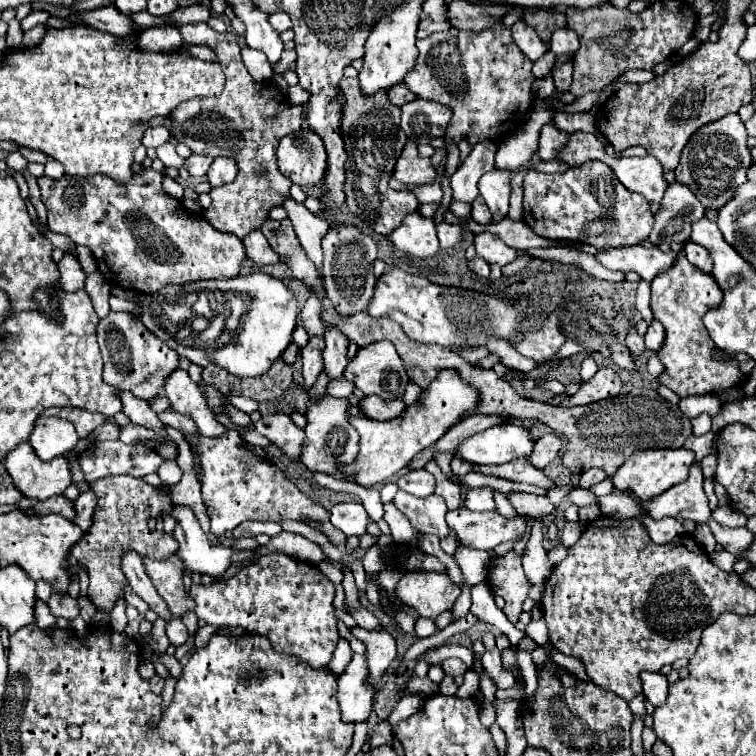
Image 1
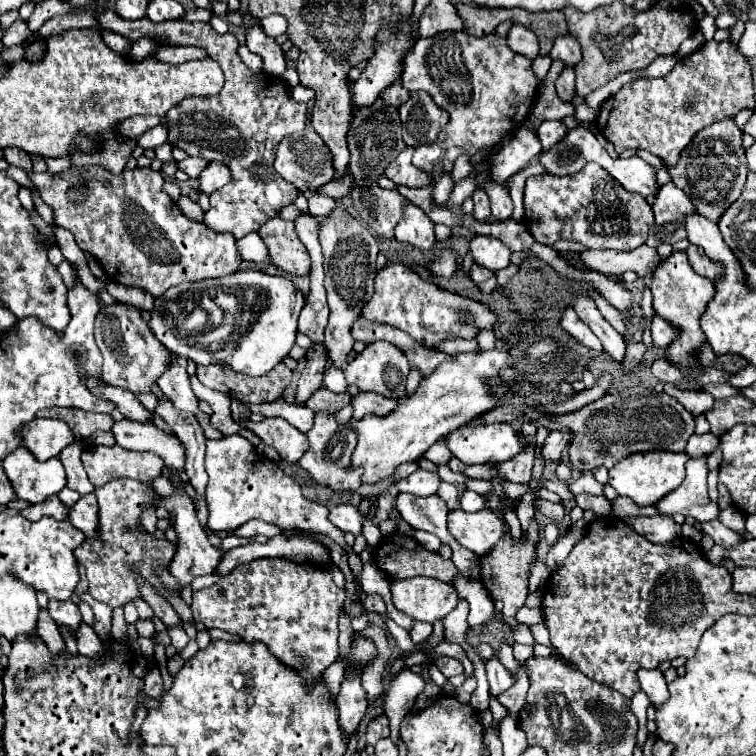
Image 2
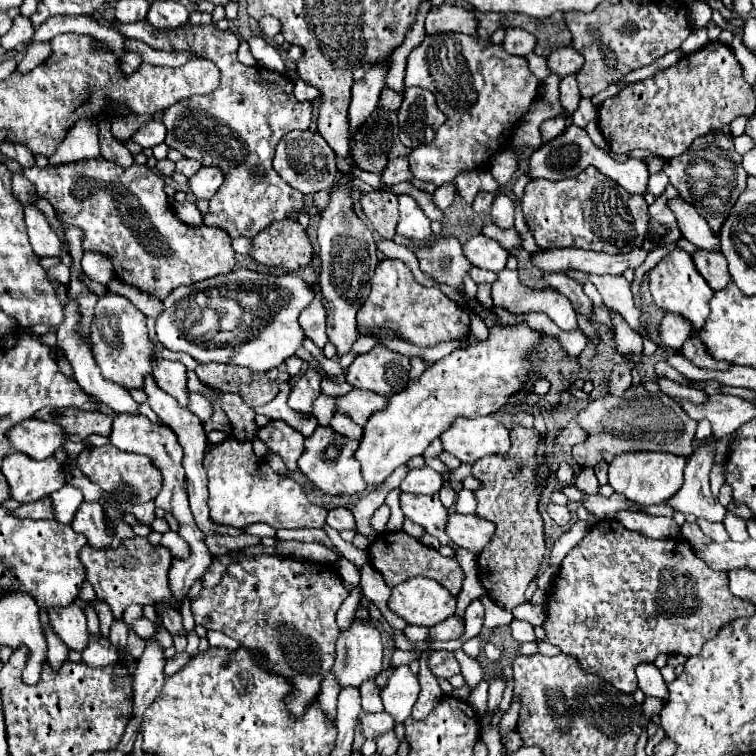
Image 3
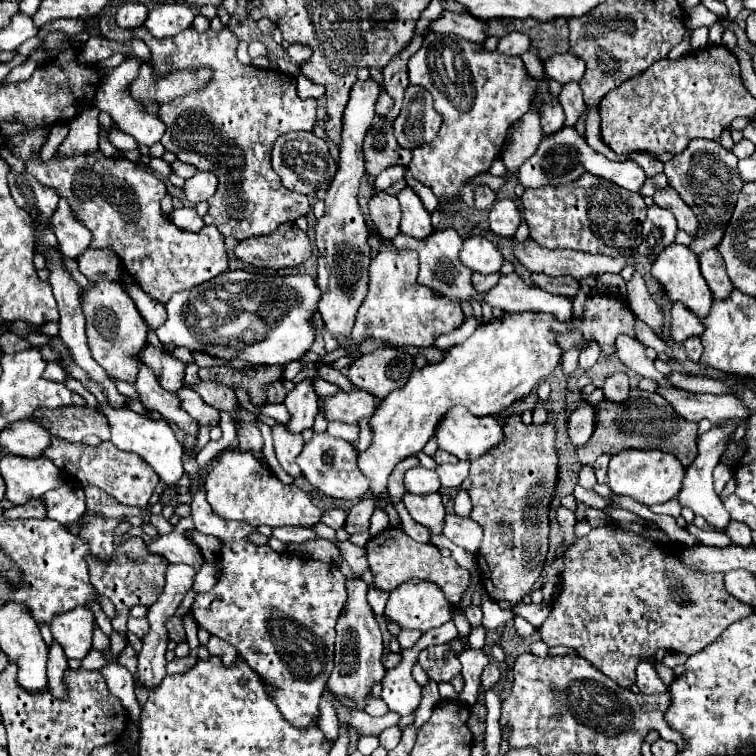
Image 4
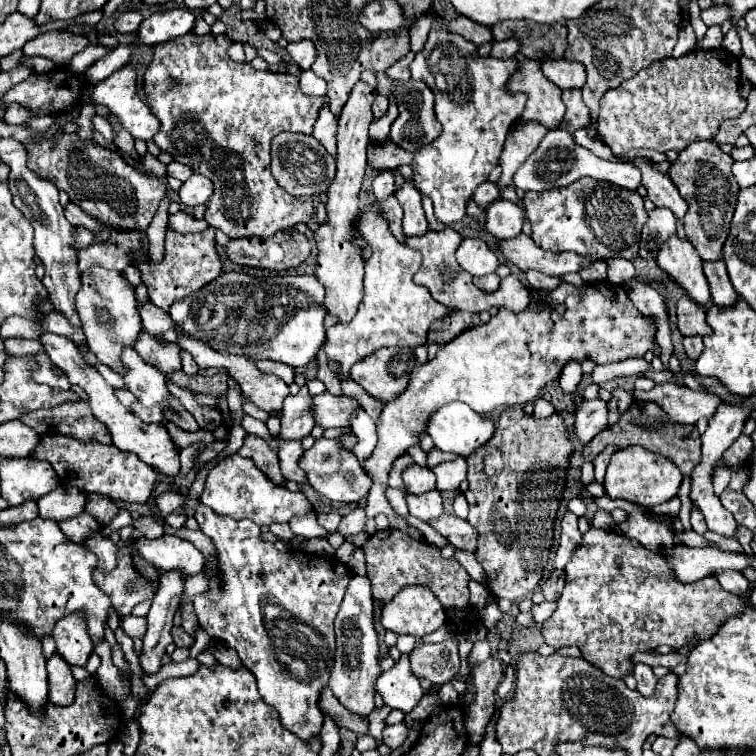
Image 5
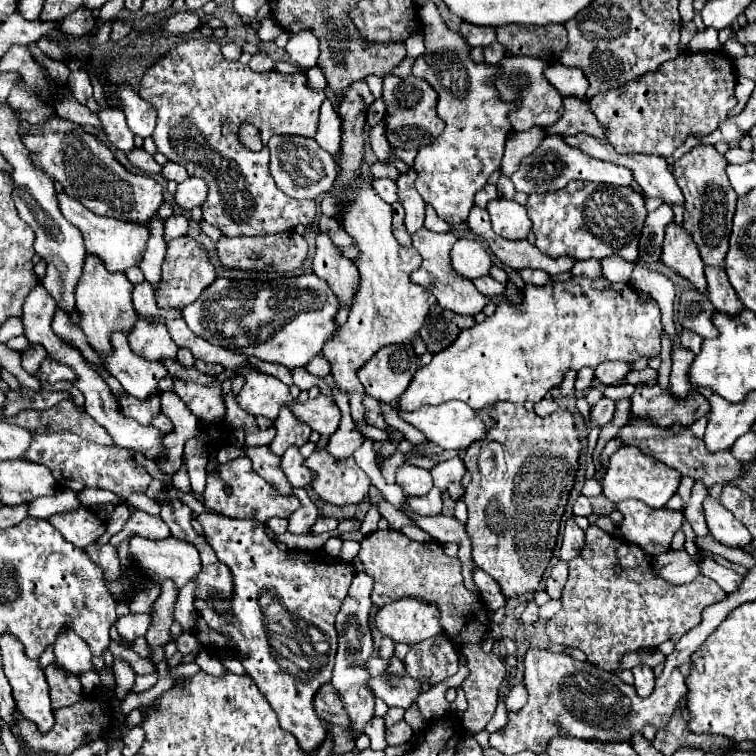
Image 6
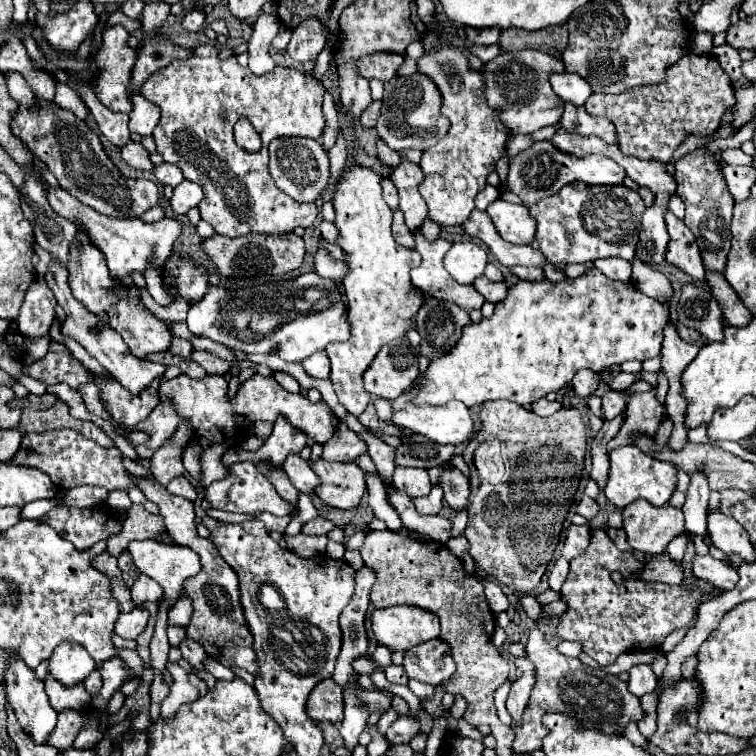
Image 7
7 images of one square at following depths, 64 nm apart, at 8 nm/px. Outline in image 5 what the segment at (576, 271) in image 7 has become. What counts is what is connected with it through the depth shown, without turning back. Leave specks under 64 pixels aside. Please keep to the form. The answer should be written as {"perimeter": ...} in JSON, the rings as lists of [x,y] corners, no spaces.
{"perimeter":[[[596,261],[579,272],[584,282],[598,283],[607,278],[607,266],[603,261]]]}

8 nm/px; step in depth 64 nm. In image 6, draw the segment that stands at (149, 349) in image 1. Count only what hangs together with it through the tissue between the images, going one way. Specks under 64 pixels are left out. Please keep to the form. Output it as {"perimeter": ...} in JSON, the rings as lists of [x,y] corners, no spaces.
{"perimeter":[[[86,256],[84,272],[78,280],[78,288],[74,290],[76,308],[82,312],[82,332],[88,338],[88,344],[104,354],[110,350],[110,332],[124,332],[128,334],[134,326],[138,314],[132,306],[132,284],[124,274],[112,274],[106,266],[98,260],[98,256]]]}

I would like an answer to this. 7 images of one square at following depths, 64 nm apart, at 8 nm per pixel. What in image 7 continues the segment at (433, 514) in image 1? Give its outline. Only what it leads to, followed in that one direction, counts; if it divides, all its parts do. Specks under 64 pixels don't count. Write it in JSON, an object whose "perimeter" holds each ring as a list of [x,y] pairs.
{"perimeter":[[[434,486],[428,496],[414,498],[412,502],[420,514],[440,514],[440,510],[442,510],[442,488]]]}

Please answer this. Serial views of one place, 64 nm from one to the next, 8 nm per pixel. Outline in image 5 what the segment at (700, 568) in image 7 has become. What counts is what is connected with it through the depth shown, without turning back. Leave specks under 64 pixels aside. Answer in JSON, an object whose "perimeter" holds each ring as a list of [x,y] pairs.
{"perimeter":[[[712,572],[712,576],[718,576],[718,582],[722,584],[722,588],[726,588],[726,592],[734,592],[736,596],[748,592],[750,582],[742,576],[742,572]]]}

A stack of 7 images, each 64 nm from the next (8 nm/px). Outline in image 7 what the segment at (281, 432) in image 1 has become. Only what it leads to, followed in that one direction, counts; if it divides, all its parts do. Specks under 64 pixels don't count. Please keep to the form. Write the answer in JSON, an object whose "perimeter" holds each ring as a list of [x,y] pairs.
{"perimeter":[[[296,454],[288,456],[282,468],[286,470],[290,482],[292,482],[300,492],[304,492],[304,494],[310,496],[310,494],[316,490],[316,486],[318,486],[318,476],[312,472],[310,464],[308,464],[306,460],[302,460],[300,456],[296,456]]]}

